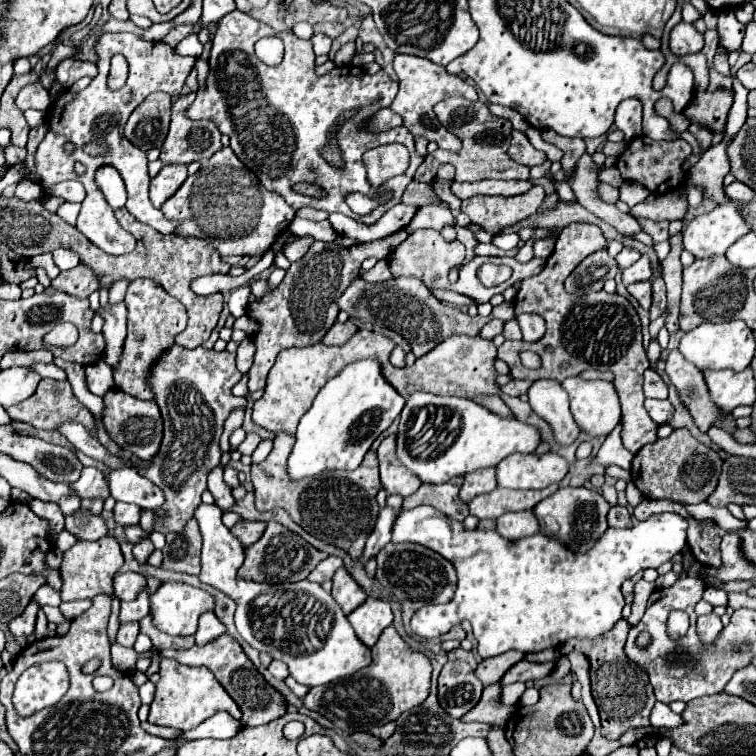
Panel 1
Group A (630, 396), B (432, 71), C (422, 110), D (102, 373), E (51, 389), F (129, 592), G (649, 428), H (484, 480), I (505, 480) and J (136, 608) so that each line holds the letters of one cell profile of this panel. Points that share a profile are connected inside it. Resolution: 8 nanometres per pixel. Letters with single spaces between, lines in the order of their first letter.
A G
B C
D
E
F
H
I
J

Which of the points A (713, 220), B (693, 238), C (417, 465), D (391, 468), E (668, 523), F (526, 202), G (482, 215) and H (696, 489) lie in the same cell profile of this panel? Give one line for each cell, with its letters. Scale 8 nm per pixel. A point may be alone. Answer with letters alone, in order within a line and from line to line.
A B
C
D
E
F G
H

